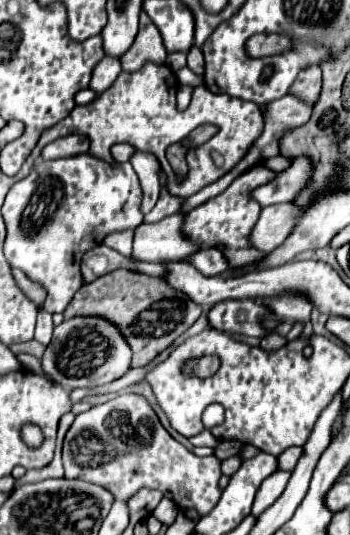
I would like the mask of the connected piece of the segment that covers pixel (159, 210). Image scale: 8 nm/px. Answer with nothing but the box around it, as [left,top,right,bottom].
[143,172,183,222]

